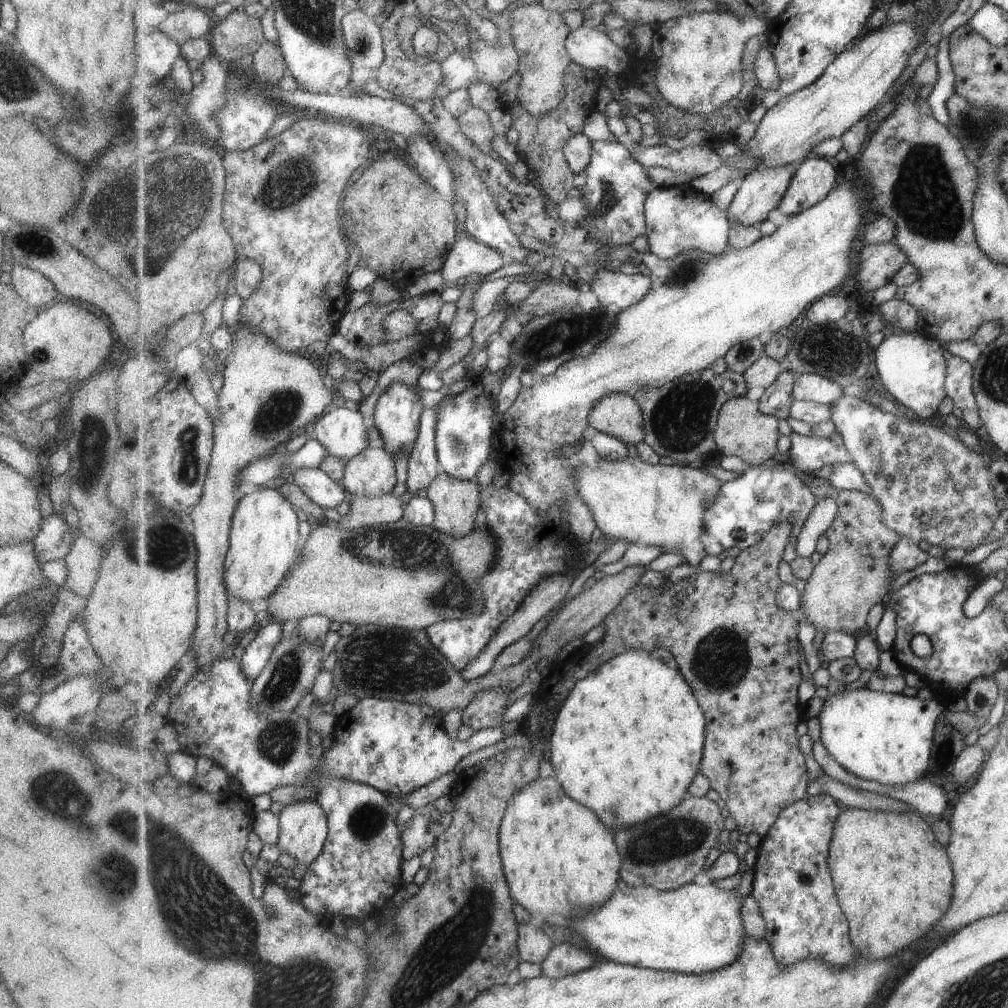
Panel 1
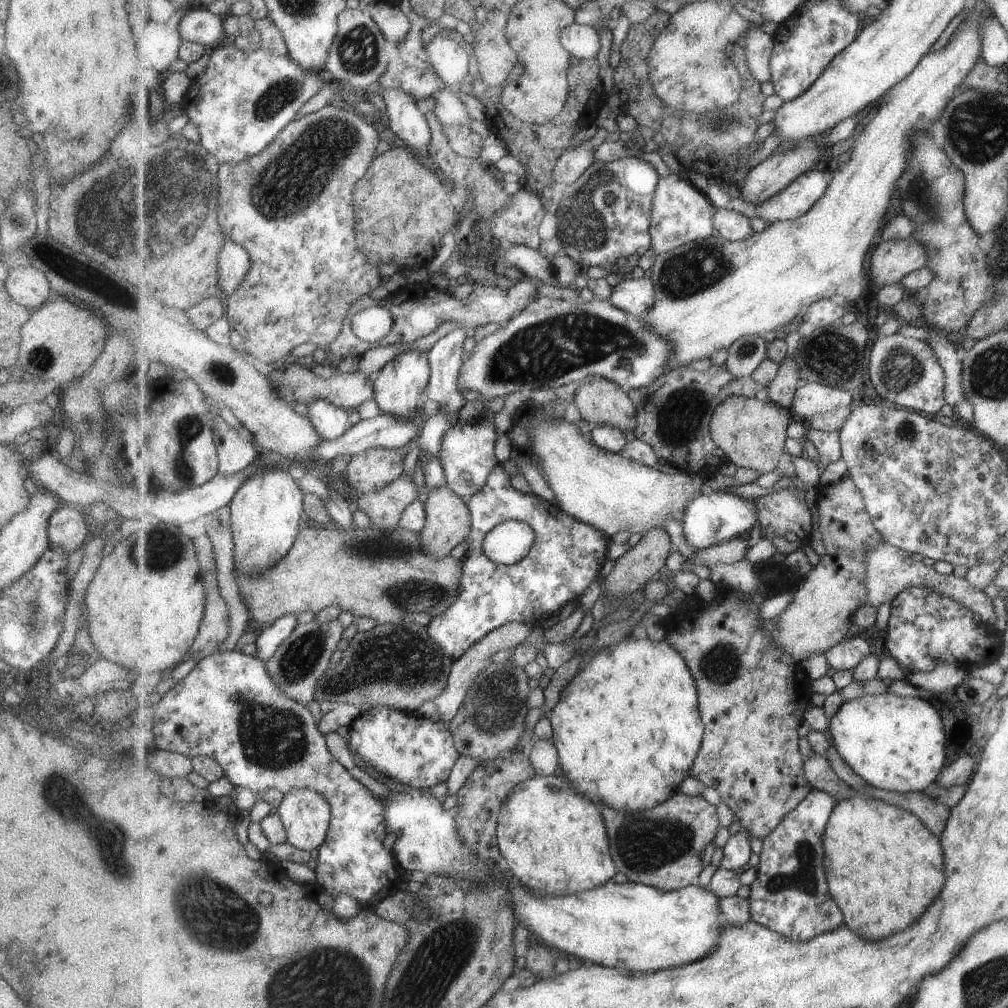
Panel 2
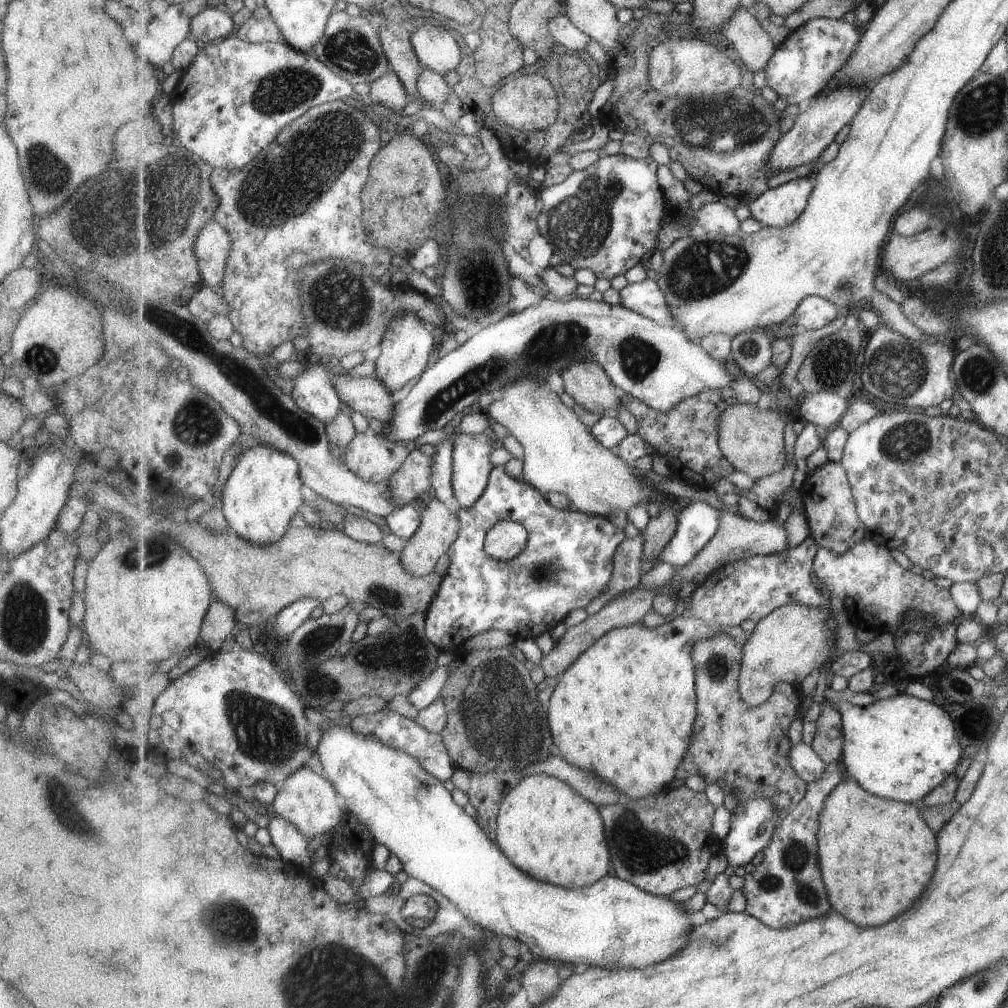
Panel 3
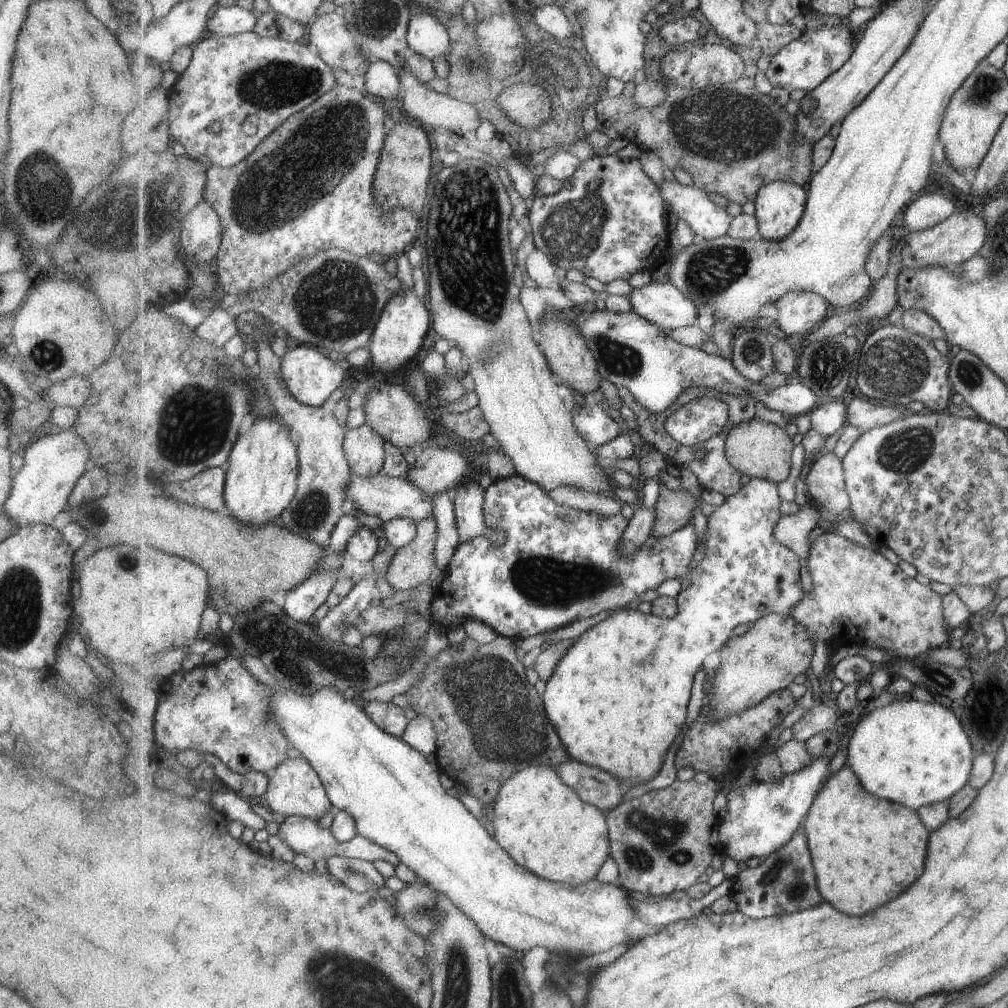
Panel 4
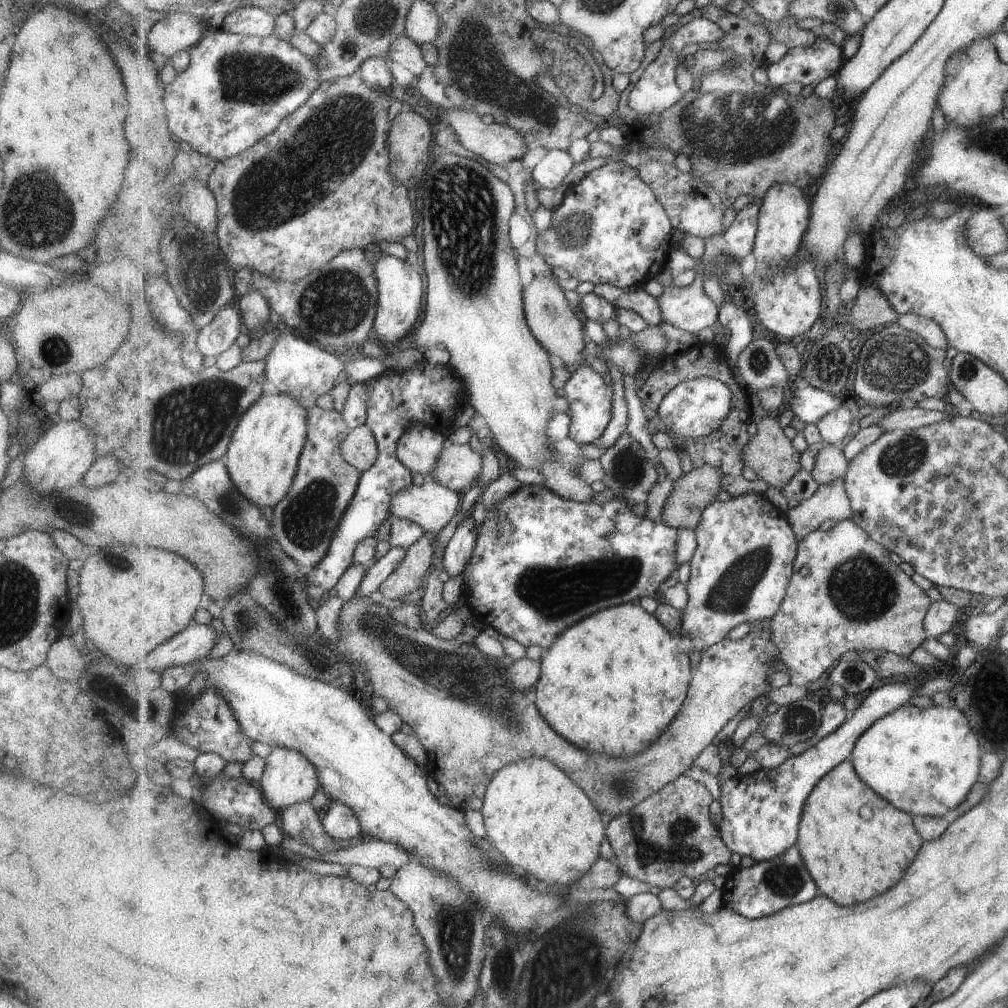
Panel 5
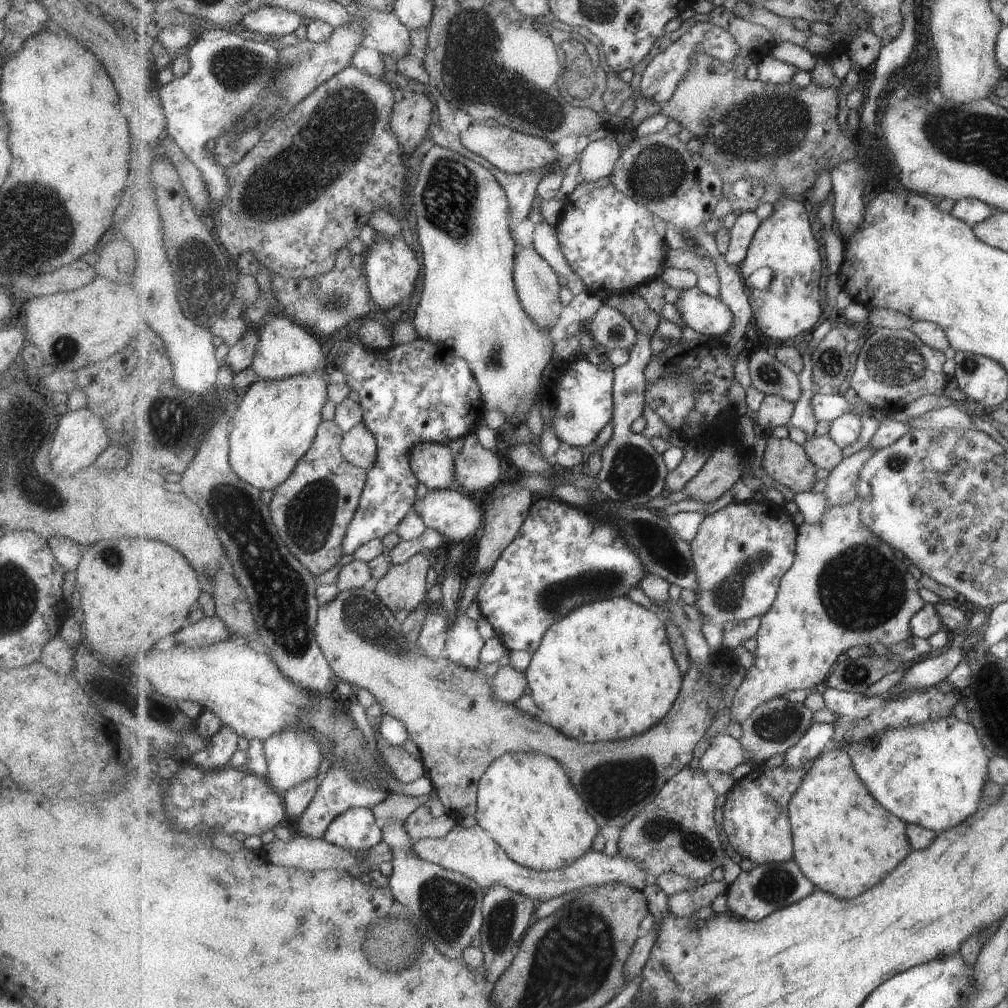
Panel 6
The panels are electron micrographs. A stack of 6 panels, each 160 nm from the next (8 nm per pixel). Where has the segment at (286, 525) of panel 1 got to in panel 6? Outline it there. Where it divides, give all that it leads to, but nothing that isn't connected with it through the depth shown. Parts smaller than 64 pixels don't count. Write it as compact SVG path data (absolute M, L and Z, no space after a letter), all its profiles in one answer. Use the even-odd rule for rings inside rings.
M325 368L317 373L303 373L279 380L260 378L252 384L231 418L230 463L237 476L261 490L273 492L280 484L289 480L300 460L313 446L320 424L323 422L323 406L328 400L325 378L329 370Z

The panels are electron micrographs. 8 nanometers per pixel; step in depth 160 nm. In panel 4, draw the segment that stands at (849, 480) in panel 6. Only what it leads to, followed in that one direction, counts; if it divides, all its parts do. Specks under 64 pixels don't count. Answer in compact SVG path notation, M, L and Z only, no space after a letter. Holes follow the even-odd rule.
M814 501L806 504L797 513L781 516L776 524L774 535L777 540L795 551L801 560L801 586L805 594L810 594L813 589L811 574L808 568L809 534L821 522L821 506Z

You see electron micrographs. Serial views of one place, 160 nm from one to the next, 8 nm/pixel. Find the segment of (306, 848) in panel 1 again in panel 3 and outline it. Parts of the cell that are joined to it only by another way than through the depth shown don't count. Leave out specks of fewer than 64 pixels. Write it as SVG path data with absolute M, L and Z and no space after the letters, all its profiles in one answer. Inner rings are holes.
M303 767L293 773L278 789L278 795L272 804L280 817L297 825L305 836L329 835L341 822L346 810L336 786L324 774L317 774L309 767Z

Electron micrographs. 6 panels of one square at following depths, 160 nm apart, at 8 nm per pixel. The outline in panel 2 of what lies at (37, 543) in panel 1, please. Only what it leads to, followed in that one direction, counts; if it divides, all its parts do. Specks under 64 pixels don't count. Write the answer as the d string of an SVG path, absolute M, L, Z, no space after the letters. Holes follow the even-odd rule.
M62 503L49 515L46 533L49 541L48 546L52 549L61 549L68 556L89 539L90 526L87 518L80 514L77 506Z

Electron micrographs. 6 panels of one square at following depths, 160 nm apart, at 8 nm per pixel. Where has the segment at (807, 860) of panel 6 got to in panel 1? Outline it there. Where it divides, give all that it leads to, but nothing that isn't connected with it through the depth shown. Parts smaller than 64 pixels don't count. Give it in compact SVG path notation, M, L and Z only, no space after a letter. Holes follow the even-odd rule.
M853 807L843 811L835 823L829 862L835 876L837 896L842 908L845 908L845 914L849 916L853 944L871 960L889 959L906 948L914 949L913 944L941 920L949 906L953 874L947 854L929 824L932 824L931 819L917 812L892 813Z

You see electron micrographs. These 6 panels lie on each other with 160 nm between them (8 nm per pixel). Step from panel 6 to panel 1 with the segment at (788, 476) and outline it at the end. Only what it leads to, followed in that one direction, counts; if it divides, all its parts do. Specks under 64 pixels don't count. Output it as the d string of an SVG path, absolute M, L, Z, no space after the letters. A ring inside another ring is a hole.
M733 397L724 404L716 428L716 441L721 454L740 457L749 466L762 465L769 458L780 458L777 453L779 440L779 417L765 415L761 412L760 402L750 401L744 397Z

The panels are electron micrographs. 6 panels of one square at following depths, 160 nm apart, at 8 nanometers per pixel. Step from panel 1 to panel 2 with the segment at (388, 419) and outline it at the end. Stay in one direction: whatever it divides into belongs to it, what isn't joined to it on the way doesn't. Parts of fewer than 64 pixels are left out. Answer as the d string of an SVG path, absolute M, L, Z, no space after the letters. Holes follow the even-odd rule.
M408 351L394 358L386 364L374 382L374 400L383 413L402 419L411 419L423 406L426 397L432 366L429 353L421 351Z

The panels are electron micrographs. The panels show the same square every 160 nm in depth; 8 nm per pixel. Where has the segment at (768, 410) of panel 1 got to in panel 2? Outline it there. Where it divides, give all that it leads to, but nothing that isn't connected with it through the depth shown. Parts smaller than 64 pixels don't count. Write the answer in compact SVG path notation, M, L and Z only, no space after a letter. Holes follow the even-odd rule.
M791 356L785 360L777 378L770 384L767 396L779 408L787 411L793 406L797 389L802 383L799 365L796 363L795 356Z

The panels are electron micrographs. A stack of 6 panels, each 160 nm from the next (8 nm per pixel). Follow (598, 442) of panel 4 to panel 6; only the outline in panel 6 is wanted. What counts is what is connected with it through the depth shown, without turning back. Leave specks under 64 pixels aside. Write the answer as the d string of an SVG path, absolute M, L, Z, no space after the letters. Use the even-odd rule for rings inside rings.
M585 356L568 365L556 385L557 411L551 423L564 446L584 448L613 420L615 366L605 358L598 365L591 364Z

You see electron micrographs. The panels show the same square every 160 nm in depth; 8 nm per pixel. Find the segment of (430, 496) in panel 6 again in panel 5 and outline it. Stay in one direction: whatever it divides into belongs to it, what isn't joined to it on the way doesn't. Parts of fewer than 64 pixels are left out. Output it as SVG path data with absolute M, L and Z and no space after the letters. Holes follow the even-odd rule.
M425 479L418 485L410 484L400 490L392 500L392 520L409 519L434 532L445 528L460 508L461 496L450 488Z

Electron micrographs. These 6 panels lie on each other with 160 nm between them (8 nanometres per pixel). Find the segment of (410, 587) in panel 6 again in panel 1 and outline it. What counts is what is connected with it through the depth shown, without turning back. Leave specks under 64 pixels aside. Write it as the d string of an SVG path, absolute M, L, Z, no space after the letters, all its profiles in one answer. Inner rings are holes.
M442 472L428 486L426 496L433 501L436 508L433 528L457 538L468 535L476 528L475 522L477 522L479 506L482 503L482 488L477 480L461 480Z

